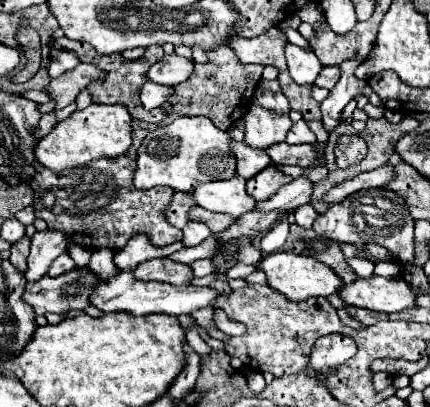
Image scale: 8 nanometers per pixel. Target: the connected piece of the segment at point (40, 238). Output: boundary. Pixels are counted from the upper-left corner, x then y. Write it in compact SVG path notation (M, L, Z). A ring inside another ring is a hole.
M55 230L35 232L35 236L31 238L31 252L27 256L25 278L29 282L39 280L43 274L47 274L51 262L65 250L67 250L67 240L63 240L63 232Z

